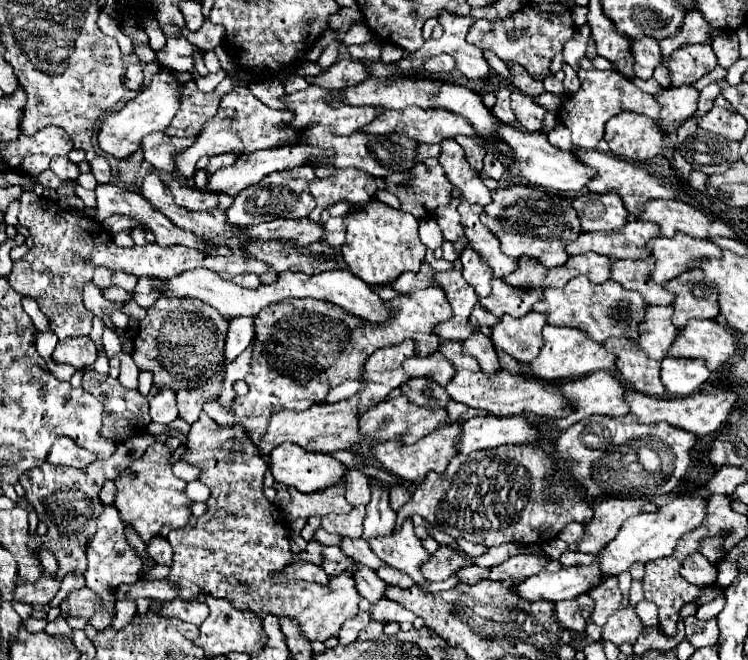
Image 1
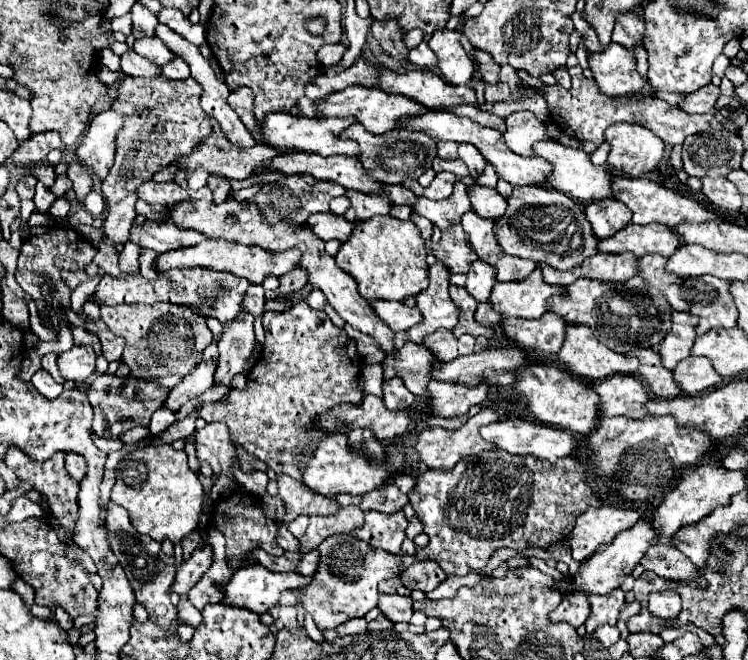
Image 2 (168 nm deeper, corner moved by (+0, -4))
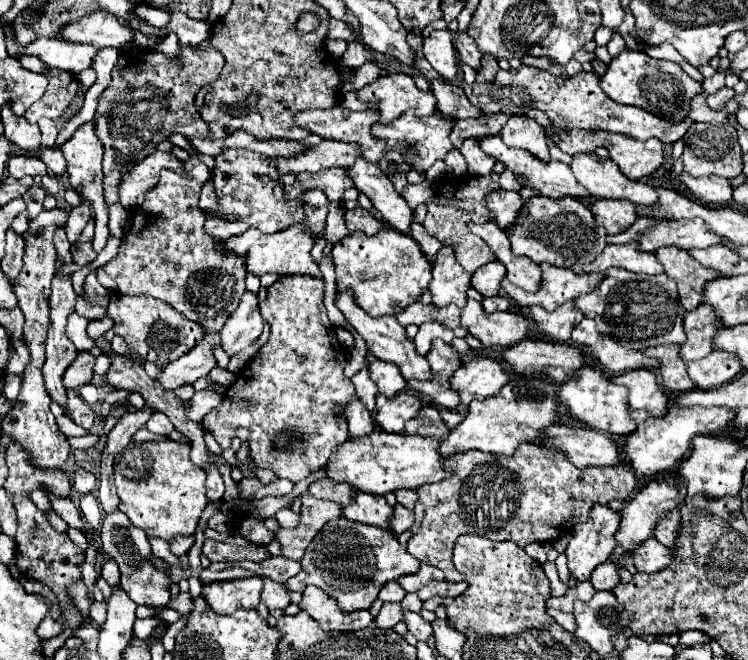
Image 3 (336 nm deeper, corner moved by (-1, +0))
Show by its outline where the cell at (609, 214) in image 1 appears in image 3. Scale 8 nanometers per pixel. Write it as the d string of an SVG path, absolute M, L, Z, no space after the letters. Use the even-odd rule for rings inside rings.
M594 199L590 209L608 235L622 233L636 221L636 207L624 199Z

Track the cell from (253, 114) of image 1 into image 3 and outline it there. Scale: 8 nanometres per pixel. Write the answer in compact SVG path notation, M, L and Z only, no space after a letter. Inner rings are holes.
M336 105L332 109L314 109L314 111L304 111L304 113L296 113L294 123L306 131L310 131L312 135L318 135L320 139L334 139L334 141L352 141L356 145L360 145L360 149L364 149L364 159L368 159L368 163L378 163L378 159L382 157L384 151L384 141L378 141L372 137L370 127L372 123L378 121L378 113L374 109L366 109L366 111L350 111L342 105Z

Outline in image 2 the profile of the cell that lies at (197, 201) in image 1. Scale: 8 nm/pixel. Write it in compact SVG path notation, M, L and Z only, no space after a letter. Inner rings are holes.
M145 181L137 187L137 195L147 203L159 203L159 205L173 205L179 201L189 201L189 191L179 187L175 181L171 183L155 183Z

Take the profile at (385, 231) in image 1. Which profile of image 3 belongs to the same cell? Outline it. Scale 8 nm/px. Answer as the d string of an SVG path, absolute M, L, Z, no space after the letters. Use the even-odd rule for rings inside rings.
M388 223L376 235L350 233L332 249L338 289L352 289L356 303L372 317L398 313L420 299L432 281L432 265L420 245L406 233L392 229Z

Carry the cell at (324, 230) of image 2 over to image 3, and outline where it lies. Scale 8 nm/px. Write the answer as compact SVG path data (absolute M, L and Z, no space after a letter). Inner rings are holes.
M356 207L352 211L346 211L344 213L344 221L346 221L346 227L348 231L362 231L366 235L374 235L378 233L378 229L382 227L382 221L378 221L376 217L372 217L366 209L362 207Z

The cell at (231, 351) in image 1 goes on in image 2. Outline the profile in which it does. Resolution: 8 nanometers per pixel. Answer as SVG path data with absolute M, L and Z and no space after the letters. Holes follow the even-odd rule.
M205 361L201 363L195 371L191 371L171 393L169 399L163 403L165 407L169 407L171 411L179 409L185 401L189 401L189 397L199 397L203 391L207 391L213 385L213 373L215 373L215 361Z

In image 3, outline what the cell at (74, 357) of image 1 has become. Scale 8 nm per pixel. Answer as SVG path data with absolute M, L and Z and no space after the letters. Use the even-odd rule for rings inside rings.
M80 351L76 361L64 371L64 387L66 389L76 389L80 385L86 385L92 381L92 371L94 367L94 355L88 351Z

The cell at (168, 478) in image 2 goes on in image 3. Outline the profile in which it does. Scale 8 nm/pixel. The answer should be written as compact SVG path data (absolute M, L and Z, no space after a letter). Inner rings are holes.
M166 441L128 443L114 457L114 481L120 497L120 511L146 531L148 537L172 539L176 535L192 535L198 519L208 505L206 499L206 473L190 461L190 445Z

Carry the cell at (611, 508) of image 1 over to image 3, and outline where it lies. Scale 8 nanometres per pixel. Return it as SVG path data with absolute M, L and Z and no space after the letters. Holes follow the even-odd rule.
M594 503L592 509L590 509L590 519L576 525L572 529L572 533L568 535L568 547L566 547L566 557L568 557L568 569L570 573L578 579L578 581L586 581L590 579L592 571L596 569L596 565L600 565L602 561L606 561L610 557L610 553L614 551L616 547L616 541L614 541L614 533L620 525L620 513L606 507L606 505L600 505L600 503Z

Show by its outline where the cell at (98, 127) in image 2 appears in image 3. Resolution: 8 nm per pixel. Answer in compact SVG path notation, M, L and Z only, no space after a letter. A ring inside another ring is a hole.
M94 121L90 123L84 123L82 127L76 129L76 133L62 145L62 153L68 161L68 177L70 177L70 183L72 187L82 195L82 199L88 199L88 203L92 205L94 209L94 215L96 215L96 233L94 233L94 251L100 253L110 237L108 233L108 207L104 203L104 187L102 187L102 179L104 179L104 173L102 173L102 155L104 155L104 145L100 143L98 135L96 135L96 129L94 129Z

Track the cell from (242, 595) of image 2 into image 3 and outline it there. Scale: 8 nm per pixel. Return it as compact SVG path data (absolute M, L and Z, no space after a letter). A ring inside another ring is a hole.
M260 575L248 579L214 581L202 589L202 597L216 613L230 615L238 609L256 609L260 605L262 587L264 577Z

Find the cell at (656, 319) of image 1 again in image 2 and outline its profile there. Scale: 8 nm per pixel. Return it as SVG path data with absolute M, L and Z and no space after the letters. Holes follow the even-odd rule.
M677 313L671 315L673 329L663 339L663 345L659 347L659 353L663 357L663 367L675 369L679 361L683 361L687 355L691 355L691 347L695 343L695 327L699 325L699 317L691 313Z

